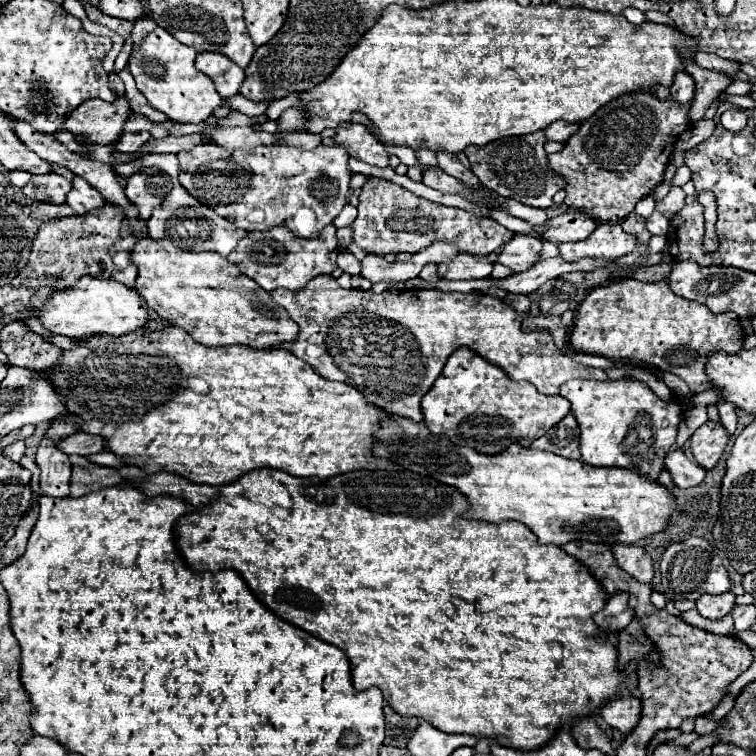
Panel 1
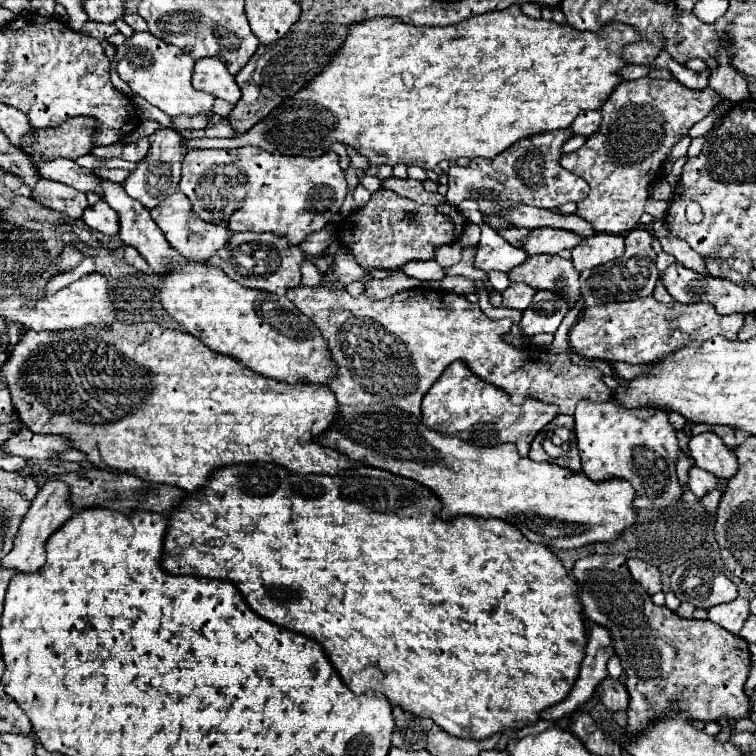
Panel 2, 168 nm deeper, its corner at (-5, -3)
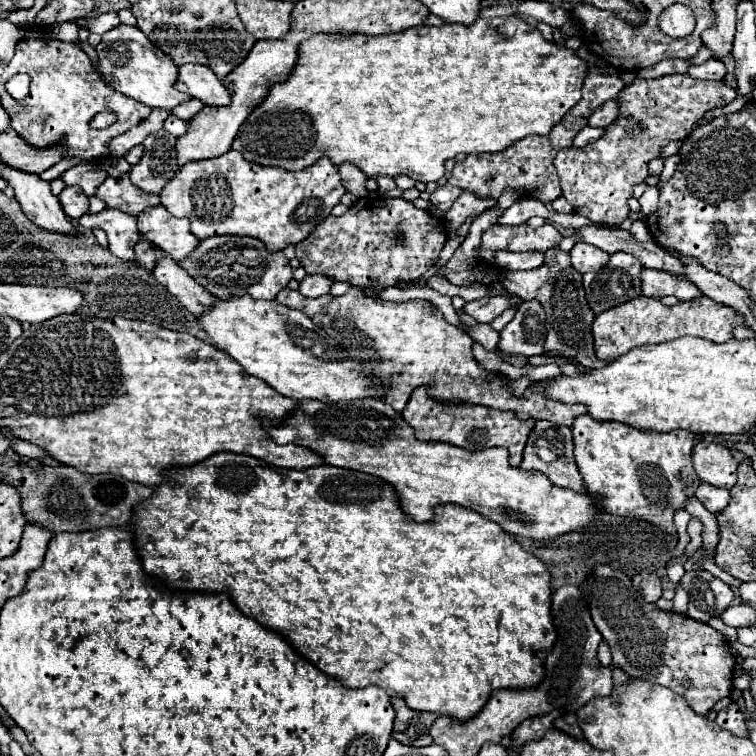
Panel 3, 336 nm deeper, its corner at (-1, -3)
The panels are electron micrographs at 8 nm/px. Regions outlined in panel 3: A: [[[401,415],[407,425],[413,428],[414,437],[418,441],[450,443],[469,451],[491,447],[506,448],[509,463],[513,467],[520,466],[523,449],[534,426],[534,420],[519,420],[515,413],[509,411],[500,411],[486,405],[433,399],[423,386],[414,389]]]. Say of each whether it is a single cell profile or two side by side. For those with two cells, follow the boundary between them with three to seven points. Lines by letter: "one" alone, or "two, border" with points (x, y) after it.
A: one

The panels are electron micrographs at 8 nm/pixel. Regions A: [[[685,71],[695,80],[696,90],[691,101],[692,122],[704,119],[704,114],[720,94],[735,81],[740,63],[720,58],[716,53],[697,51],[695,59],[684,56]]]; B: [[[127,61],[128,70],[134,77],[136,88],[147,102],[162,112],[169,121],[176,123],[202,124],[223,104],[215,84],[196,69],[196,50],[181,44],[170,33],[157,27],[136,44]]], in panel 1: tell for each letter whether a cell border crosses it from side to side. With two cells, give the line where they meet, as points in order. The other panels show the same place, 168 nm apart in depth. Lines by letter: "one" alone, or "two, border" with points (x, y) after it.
A: two, border (692, 60), (704, 68), (724, 71), (733, 77)
B: one

